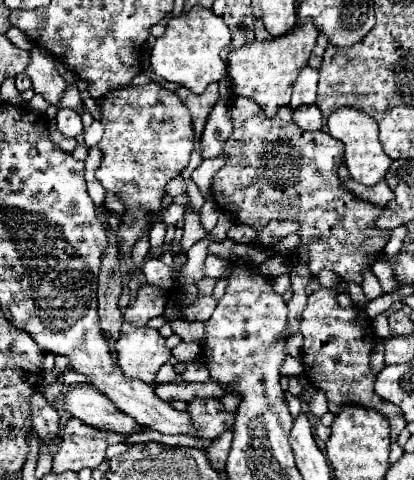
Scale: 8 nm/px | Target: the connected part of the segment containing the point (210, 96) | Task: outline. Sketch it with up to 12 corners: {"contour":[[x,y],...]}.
{"contour":[[218,84],[204,94],[180,88],[176,94],[188,106],[194,132],[200,136],[212,106],[218,100]]}

